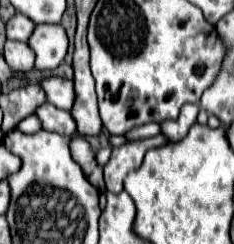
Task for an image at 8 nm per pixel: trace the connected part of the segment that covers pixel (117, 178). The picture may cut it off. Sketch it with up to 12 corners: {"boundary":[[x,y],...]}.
{"boundary":[[165,135],[115,147],[105,169],[107,191],[121,193],[129,171],[141,167],[151,147],[165,145]]}

